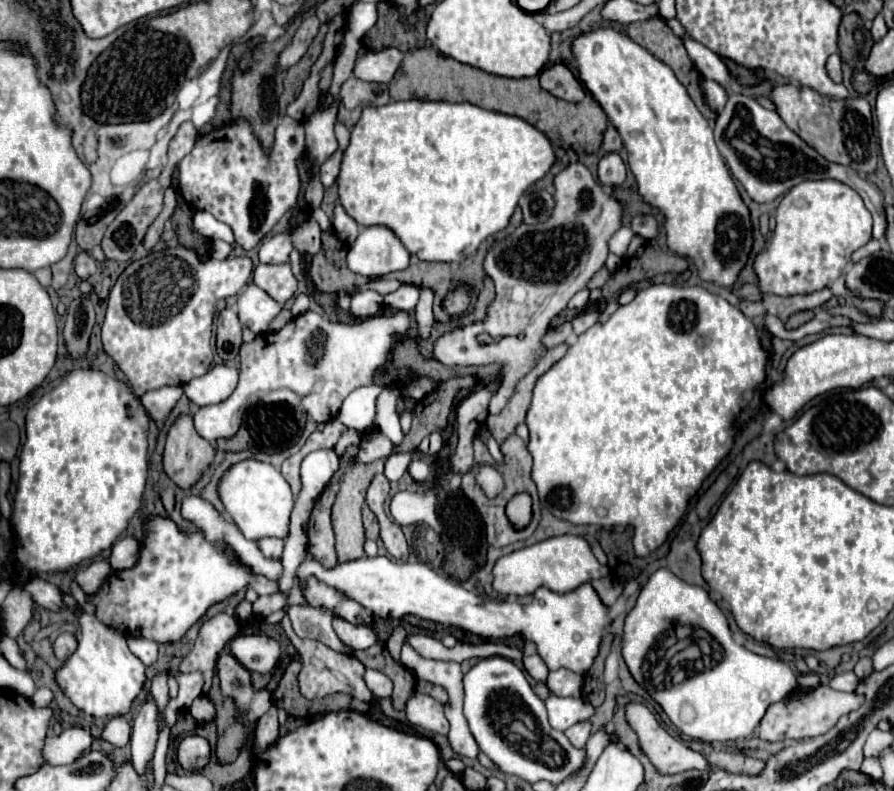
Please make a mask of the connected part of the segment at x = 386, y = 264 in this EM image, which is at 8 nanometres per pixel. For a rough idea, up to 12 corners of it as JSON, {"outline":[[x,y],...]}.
{"outline":[[363,228],[349,246],[351,272],[375,280],[407,268],[389,228]]}

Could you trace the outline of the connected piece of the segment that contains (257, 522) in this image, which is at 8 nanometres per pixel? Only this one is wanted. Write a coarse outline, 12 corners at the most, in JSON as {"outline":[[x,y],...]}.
{"outline":[[243,460],[219,496],[249,540],[287,538],[293,492],[265,462]]}

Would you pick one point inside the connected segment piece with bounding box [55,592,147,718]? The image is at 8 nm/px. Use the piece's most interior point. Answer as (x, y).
(102, 677)

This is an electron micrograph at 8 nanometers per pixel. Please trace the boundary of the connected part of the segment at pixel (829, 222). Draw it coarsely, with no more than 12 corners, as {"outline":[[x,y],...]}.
{"outline":[[803,180],[755,260],[763,294],[833,286],[873,238],[861,196]]}

